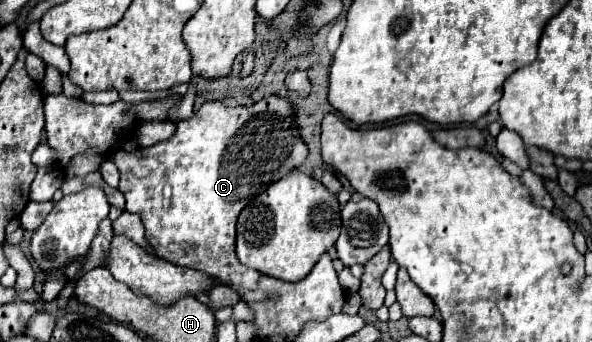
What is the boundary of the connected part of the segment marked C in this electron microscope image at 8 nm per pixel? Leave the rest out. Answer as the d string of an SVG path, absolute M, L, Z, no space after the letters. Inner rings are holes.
M267 96L253 106L237 108L229 108L221 102L207 102L189 120L179 120L177 132L169 140L149 148L137 148L135 152L117 150L113 154L113 162L121 174L119 190L127 200L125 210L141 218L153 254L179 266L197 268L223 284L229 282L241 288L257 286L261 274L243 266L235 256L237 216L247 202L303 164L305 158L307 146L295 126L293 106L289 100L277 96Z

